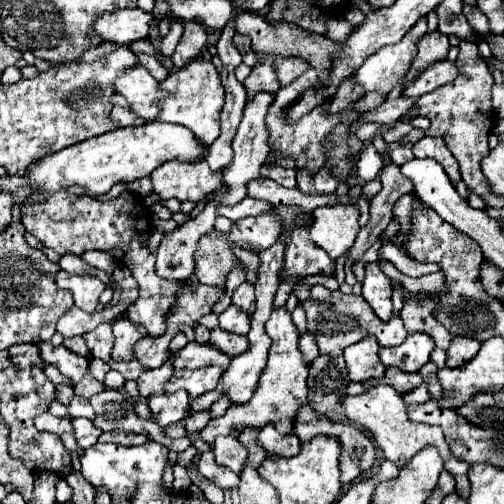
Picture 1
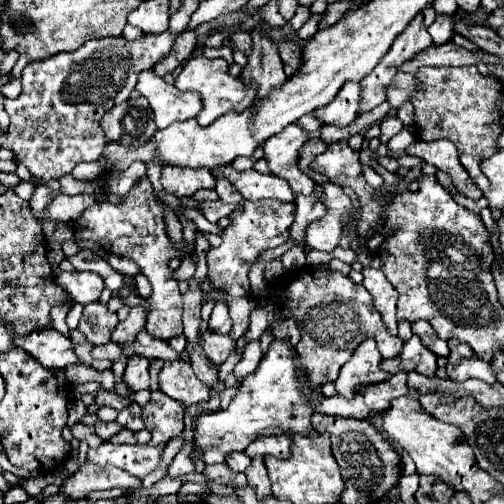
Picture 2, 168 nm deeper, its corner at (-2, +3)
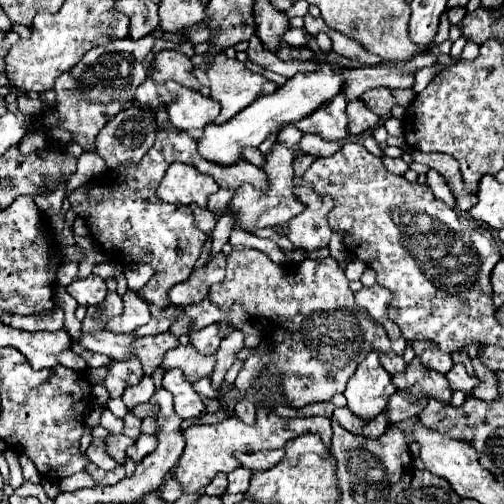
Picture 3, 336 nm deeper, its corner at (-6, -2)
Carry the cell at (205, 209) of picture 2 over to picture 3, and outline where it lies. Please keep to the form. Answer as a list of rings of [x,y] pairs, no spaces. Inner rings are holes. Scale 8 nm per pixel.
[[[189,206],[189,208],[193,210],[193,216],[195,216],[195,226],[197,226],[199,230],[203,230],[205,234],[213,232],[215,222],[217,222],[215,214],[213,214],[213,212],[209,212],[207,208],[199,208],[199,206]]]

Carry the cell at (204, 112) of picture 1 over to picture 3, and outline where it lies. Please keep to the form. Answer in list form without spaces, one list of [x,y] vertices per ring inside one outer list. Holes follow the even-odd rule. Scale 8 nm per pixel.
[[[221,52],[219,56],[215,56],[215,62],[205,70],[209,82],[211,82],[211,98],[219,100],[221,104],[221,112],[215,118],[215,124],[223,124],[227,120],[231,120],[237,112],[241,112],[243,108],[247,108],[255,98],[265,96],[265,94],[273,94],[277,90],[277,84],[269,82],[265,76],[251,72],[249,68],[245,68],[243,62],[229,58],[225,52]]]

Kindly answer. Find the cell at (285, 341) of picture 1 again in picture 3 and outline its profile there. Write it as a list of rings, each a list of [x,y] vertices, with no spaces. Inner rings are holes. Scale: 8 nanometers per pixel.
[[[263,382],[261,388],[255,392],[255,408],[257,408],[255,424],[245,424],[237,416],[227,416],[219,424],[211,424],[211,426],[193,424],[183,432],[187,446],[181,454],[179,466],[175,470],[175,480],[181,482],[183,492],[197,492],[199,488],[205,488],[217,472],[227,474],[227,472],[239,468],[241,464],[233,456],[235,452],[253,454],[253,452],[259,452],[259,450],[283,448],[287,440],[303,436],[307,432],[321,434],[323,444],[327,448],[331,446],[331,422],[327,418],[323,418],[323,416],[311,416],[311,418],[285,418],[285,416],[279,416],[275,412],[275,402],[271,402],[273,394],[275,394],[275,384],[271,384],[271,382]]]

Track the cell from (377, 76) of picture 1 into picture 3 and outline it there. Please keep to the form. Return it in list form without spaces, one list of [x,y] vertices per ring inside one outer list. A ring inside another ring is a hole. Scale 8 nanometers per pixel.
[[[337,94],[323,110],[317,110],[317,114],[311,114],[311,118],[303,118],[303,122],[297,122],[295,126],[301,132],[307,134],[319,134],[327,140],[339,140],[345,138],[347,132],[347,114],[345,114],[347,100],[343,94]]]

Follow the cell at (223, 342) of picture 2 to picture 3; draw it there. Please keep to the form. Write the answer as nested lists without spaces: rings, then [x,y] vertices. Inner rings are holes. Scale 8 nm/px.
[[[177,346],[165,354],[161,366],[165,370],[181,368],[187,374],[187,380],[195,382],[213,372],[215,356],[203,356],[193,346]]]

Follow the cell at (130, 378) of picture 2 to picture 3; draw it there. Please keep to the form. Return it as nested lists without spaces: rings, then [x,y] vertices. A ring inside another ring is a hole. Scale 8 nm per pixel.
[[[143,376],[139,384],[135,386],[129,386],[123,394],[123,402],[127,408],[135,406],[135,404],[141,404],[141,402],[149,402],[149,398],[153,396],[155,392],[155,386],[153,386],[153,380],[151,376]]]

